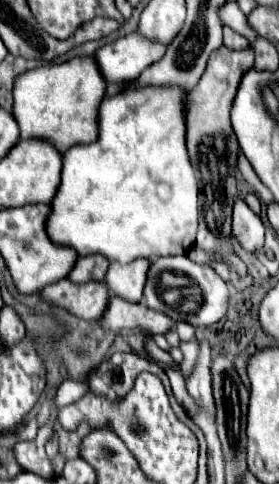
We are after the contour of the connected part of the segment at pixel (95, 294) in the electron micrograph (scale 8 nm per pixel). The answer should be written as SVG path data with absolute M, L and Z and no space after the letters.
M62 278L54 284L48 284L42 290L44 300L54 302L68 312L72 312L78 318L94 322L96 318L100 320L102 314L108 308L110 300L110 288L106 282L84 282L84 284L74 284L68 278Z

